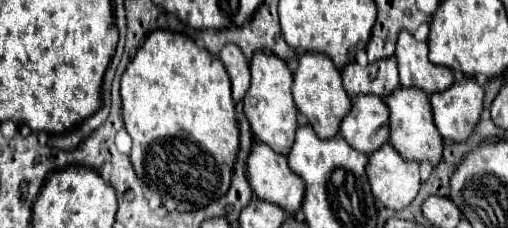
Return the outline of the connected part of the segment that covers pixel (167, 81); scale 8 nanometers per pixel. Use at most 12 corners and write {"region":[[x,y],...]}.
{"region":[[151,31],[121,77],[137,177],[167,211],[221,199],[229,75]]}

